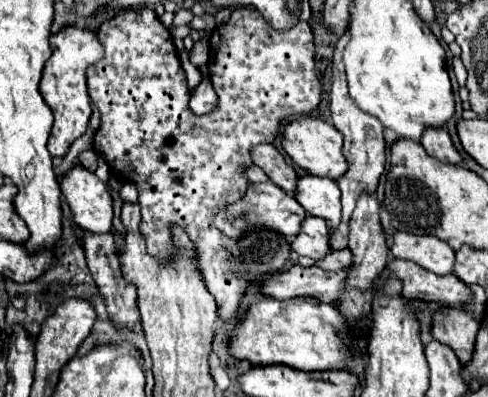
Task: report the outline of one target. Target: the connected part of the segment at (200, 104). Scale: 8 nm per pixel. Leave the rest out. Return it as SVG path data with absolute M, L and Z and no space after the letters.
M204 81L200 87L196 87L196 89L192 91L192 99L190 99L192 113L198 113L198 115L212 113L216 105L218 105L216 91L214 91L212 85L208 85L206 81Z

